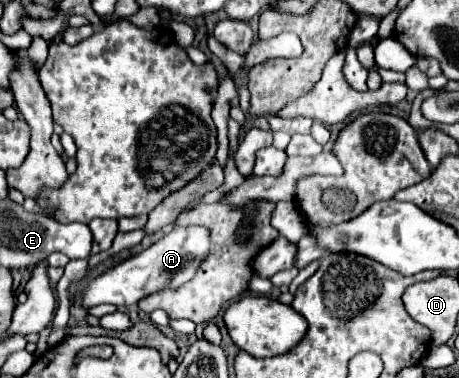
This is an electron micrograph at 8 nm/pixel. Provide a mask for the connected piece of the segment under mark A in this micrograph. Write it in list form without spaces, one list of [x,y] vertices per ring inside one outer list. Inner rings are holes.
[[[188,226],[188,228],[174,228],[164,238],[154,242],[150,248],[142,250],[140,254],[128,258],[126,262],[118,264],[116,268],[100,274],[98,278],[90,280],[80,292],[80,304],[84,310],[90,310],[98,304],[116,304],[116,306],[130,306],[136,304],[140,298],[158,292],[162,288],[176,288],[188,282],[200,262],[206,258],[210,248],[208,230],[202,226]]]

